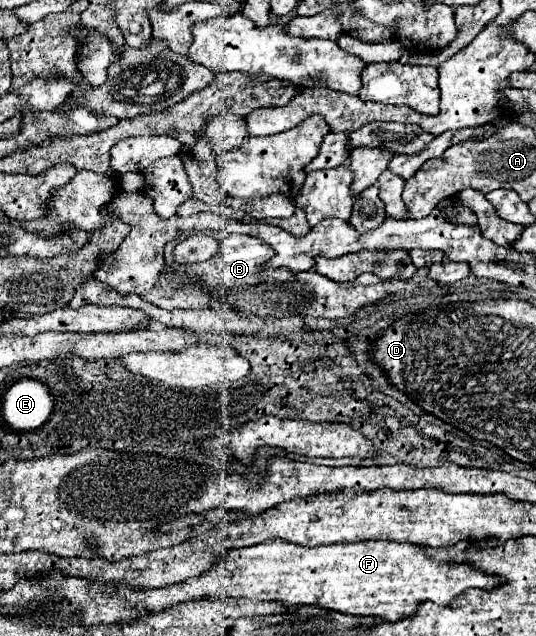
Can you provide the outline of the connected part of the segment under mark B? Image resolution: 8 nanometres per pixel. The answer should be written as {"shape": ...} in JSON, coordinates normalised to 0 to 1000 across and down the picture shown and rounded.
{"shape":[[[424,369],[397,407],[382,414],[360,414],[360,417],[334,417],[323,407],[326,385],[349,374],[336,371],[315,381],[306,388],[306,407],[312,420],[323,426],[338,426],[349,432],[375,432],[386,445],[386,451],[401,454],[401,464],[412,467],[420,476],[427,476],[435,486],[450,489],[453,495],[483,495],[483,498],[547,498],[547,495],[580,495],[580,498],[610,498],[610,502],[632,502],[647,498],[659,489],[666,489],[681,476],[700,476],[715,470],[726,461],[741,461],[748,454],[771,454],[782,448],[808,448],[808,442],[797,436],[797,420],[785,420],[767,439],[733,439],[715,442],[696,429],[677,429],[666,439],[651,445],[629,445],[614,436],[573,426],[547,432],[543,426],[491,426],[487,417],[498,414],[509,404],[509,392],[494,388],[479,373],[465,369]]]}

